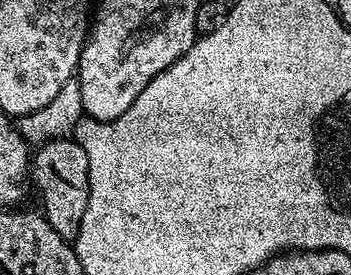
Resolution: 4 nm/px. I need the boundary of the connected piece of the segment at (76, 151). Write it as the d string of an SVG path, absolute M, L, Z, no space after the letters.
M69 136L50 138L49 141L40 143L31 158L31 182L32 185L33 182L37 185L37 190L41 193L40 205L51 228L55 228L55 232L59 232L61 238L76 239L83 224L83 212L87 212L87 152L83 152L81 145Z

